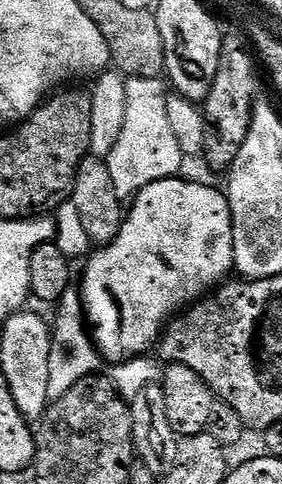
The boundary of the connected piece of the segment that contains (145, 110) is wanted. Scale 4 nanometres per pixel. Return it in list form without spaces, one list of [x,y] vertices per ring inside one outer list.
[[[134,76],[126,83],[126,122],[122,122],[122,135],[106,157],[114,190],[122,198],[135,198],[143,188],[154,182],[179,177],[180,167],[186,163],[182,146],[178,146],[170,118],[166,115],[169,93],[164,92],[164,88],[165,81],[157,77]]]

